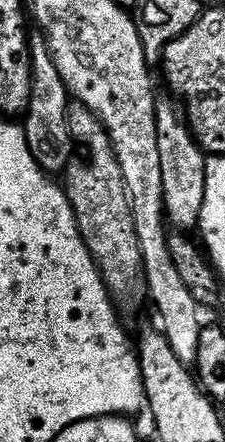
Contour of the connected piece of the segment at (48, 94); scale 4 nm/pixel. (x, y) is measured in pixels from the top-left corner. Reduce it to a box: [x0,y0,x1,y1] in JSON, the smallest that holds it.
[22,33,73,173]

